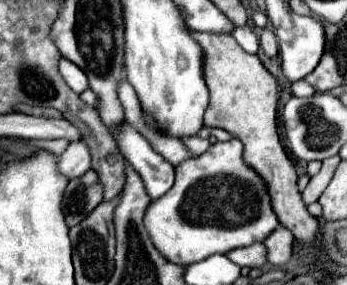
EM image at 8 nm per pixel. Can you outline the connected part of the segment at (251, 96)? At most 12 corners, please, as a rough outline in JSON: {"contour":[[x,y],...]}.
{"contour":[[232,35],[202,45],[206,127],[244,145],[272,211],[314,265],[318,219],[280,145],[280,87]]}

